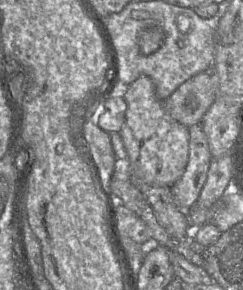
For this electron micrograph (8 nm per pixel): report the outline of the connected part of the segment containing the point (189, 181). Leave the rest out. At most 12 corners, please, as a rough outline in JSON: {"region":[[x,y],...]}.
{"region":[[202,124],[189,127],[189,158],[171,186],[186,211],[198,201],[211,162]]}

